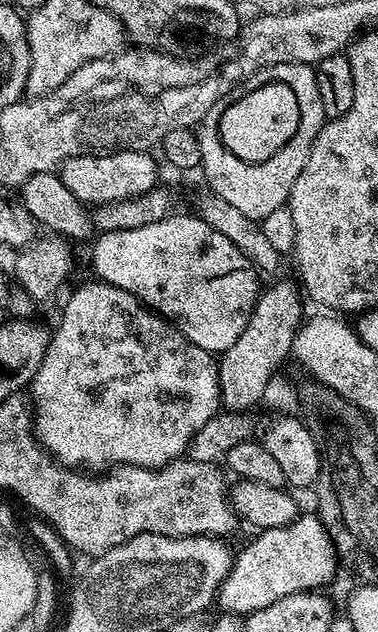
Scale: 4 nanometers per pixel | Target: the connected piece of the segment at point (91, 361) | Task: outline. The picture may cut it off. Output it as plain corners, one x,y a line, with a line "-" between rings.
90,281
79,287
67,299
59,324
51,331
51,340
45,349
45,357
29,384
30,402
33,404
33,430
35,438
44,451
51,454
63,467
78,469
84,473
103,473
112,467
164,467
165,464
180,458
190,448
193,437
221,411
219,398
219,364
216,356
201,349
182,335
175,323
156,314
138,297
125,289
100,281

